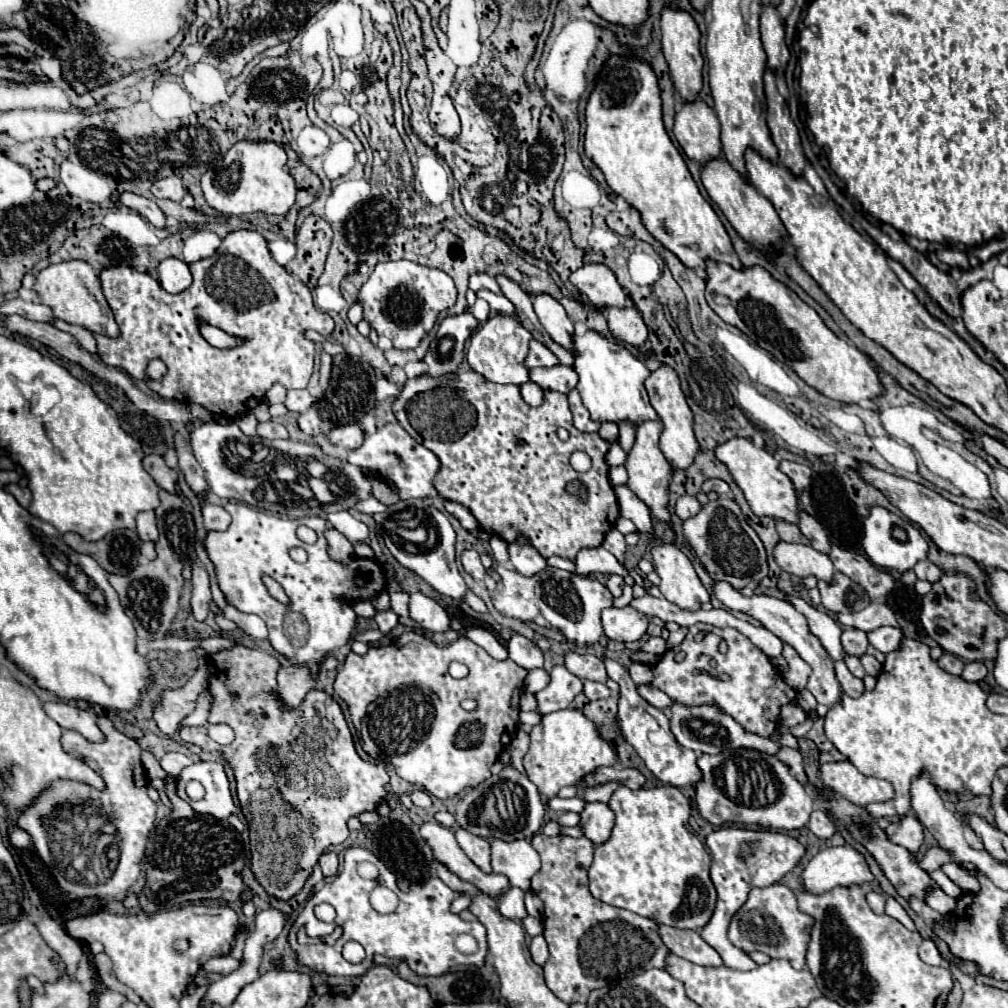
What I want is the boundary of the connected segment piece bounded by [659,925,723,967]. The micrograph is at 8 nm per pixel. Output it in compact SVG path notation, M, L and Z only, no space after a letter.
M667 925L659 927L659 935L669 947L669 951L677 957L683 957L691 963L697 965L707 965L707 967L717 967L723 965L721 955L697 933L689 929L673 929Z

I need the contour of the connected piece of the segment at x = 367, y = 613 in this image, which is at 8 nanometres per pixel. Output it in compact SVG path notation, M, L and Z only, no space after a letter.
M357 601L357 603L353 605L353 609L355 609L355 613L357 613L359 617L367 617L367 619L375 617L375 613L377 613L377 609L371 605L371 601Z

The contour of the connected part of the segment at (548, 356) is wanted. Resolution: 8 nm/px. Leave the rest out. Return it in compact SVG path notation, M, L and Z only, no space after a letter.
M531 339L531 343L529 343L529 355L525 359L527 369L531 369L531 367L553 367L557 363L559 363L557 357L545 345L541 345L539 341Z

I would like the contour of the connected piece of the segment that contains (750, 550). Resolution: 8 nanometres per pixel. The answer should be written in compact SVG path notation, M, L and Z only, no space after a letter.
M719 497L715 501L709 501L695 517L683 521L683 535L695 549L711 579L723 579L729 581L735 589L743 589L747 585L755 587L757 581L763 579L769 571L763 543L749 527L739 505L733 499Z

